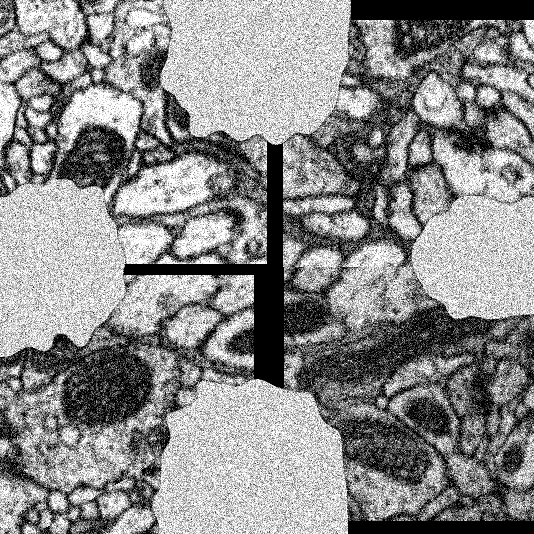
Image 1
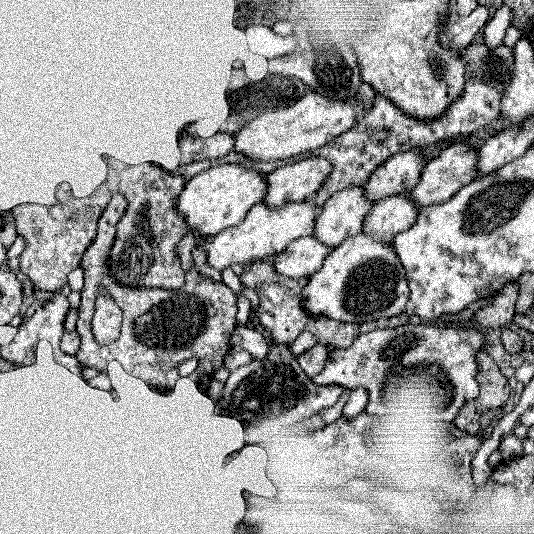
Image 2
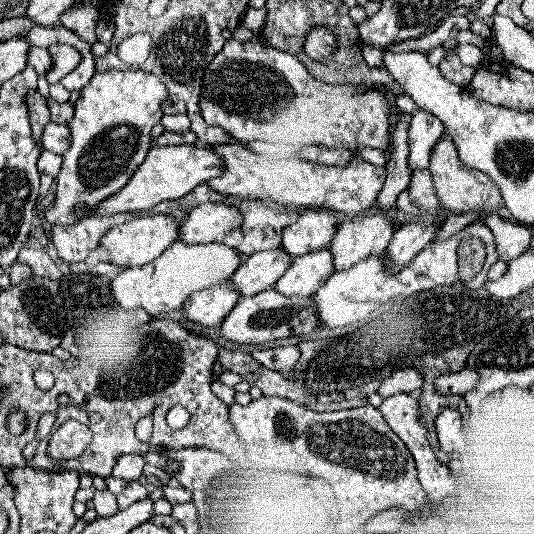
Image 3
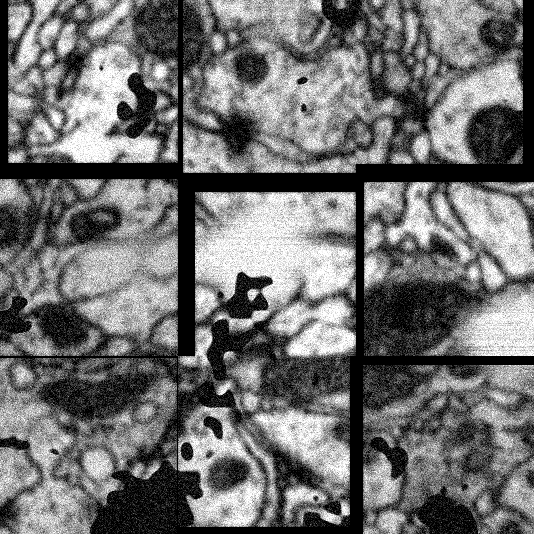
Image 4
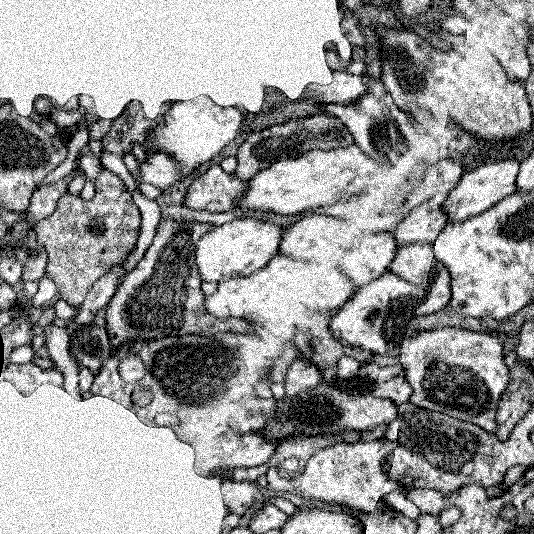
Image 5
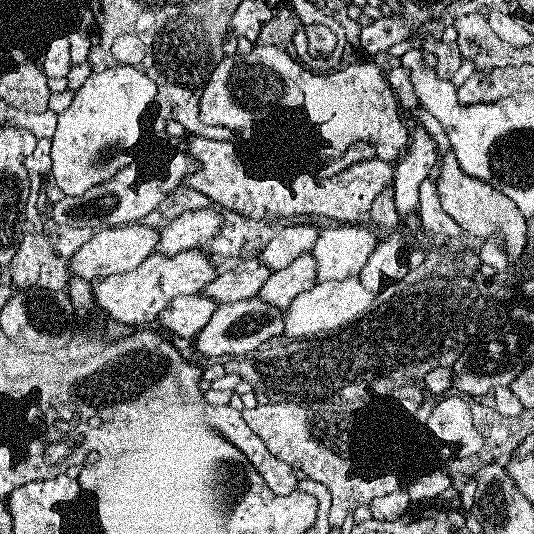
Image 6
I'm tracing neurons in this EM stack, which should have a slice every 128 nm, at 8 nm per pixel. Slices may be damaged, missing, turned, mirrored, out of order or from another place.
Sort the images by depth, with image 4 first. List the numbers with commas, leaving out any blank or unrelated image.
4, 6, 3, 1, 5, 2

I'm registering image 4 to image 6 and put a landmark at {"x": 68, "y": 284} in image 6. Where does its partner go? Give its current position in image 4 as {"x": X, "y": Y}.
{"x": 79, "y": 292}

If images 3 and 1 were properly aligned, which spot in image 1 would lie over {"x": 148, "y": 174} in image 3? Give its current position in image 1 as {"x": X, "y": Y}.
{"x": 121, "y": 192}

